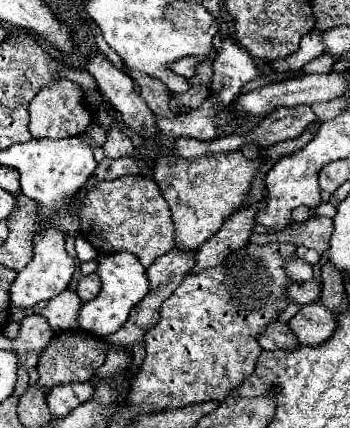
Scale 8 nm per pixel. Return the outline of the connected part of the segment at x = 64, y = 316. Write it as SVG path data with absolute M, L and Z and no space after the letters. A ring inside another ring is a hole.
M67 289L55 299L37 303L33 309L37 315L43 315L53 331L67 331L67 329L79 329L77 325L77 311L81 307L81 299L75 291Z

